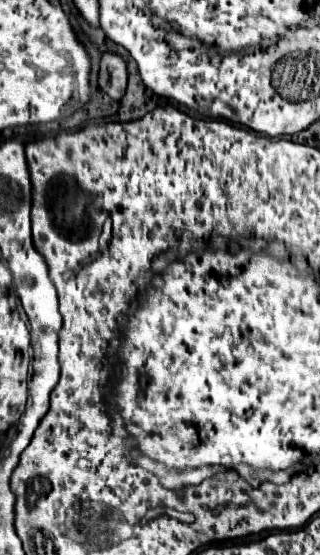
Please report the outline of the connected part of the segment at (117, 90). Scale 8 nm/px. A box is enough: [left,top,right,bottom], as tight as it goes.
[100,52,128,100]

